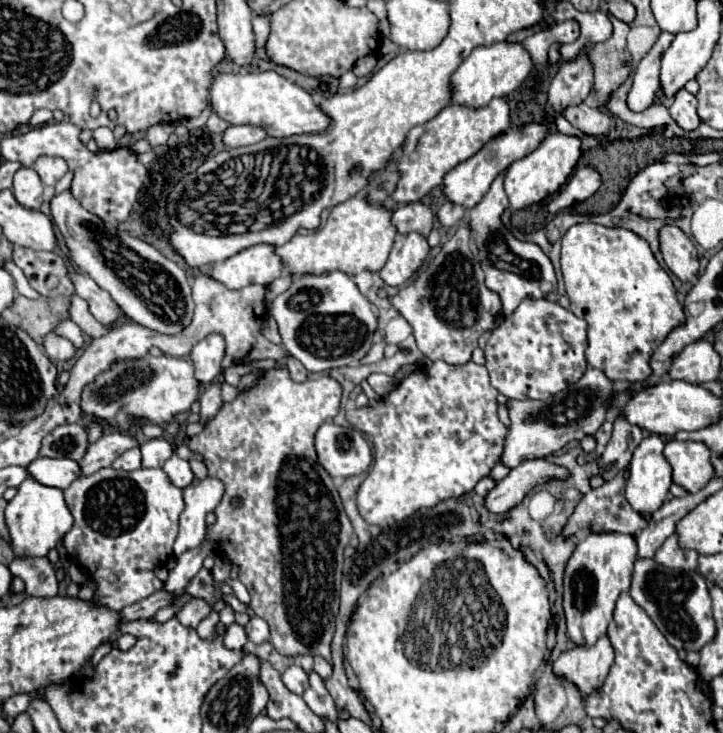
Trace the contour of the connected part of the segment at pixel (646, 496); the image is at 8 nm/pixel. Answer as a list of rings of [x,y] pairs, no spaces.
[[[648,436],[634,450],[632,462],[628,466],[628,482],[626,482],[626,500],[640,514],[654,514],[666,500],[668,490],[672,486],[672,468],[664,460],[664,440],[660,436]]]

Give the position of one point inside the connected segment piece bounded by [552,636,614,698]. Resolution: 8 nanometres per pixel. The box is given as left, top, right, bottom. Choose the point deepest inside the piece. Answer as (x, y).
(587, 668)

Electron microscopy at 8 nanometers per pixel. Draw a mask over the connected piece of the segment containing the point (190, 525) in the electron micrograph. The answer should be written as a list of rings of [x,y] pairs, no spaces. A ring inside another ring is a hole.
[[[204,478],[198,484],[184,488],[186,508],[180,514],[180,532],[174,544],[174,554],[180,556],[186,550],[198,548],[206,538],[206,514],[222,500],[224,484],[216,478]]]

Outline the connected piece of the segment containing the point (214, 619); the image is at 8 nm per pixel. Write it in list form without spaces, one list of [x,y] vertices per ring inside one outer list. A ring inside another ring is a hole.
[[[212,612],[210,616],[208,616],[208,620],[204,620],[196,630],[198,630],[198,636],[200,638],[204,638],[204,640],[216,640],[216,636],[218,636],[218,632],[216,632],[216,624],[218,624],[220,620],[218,620],[218,614],[216,612]]]

